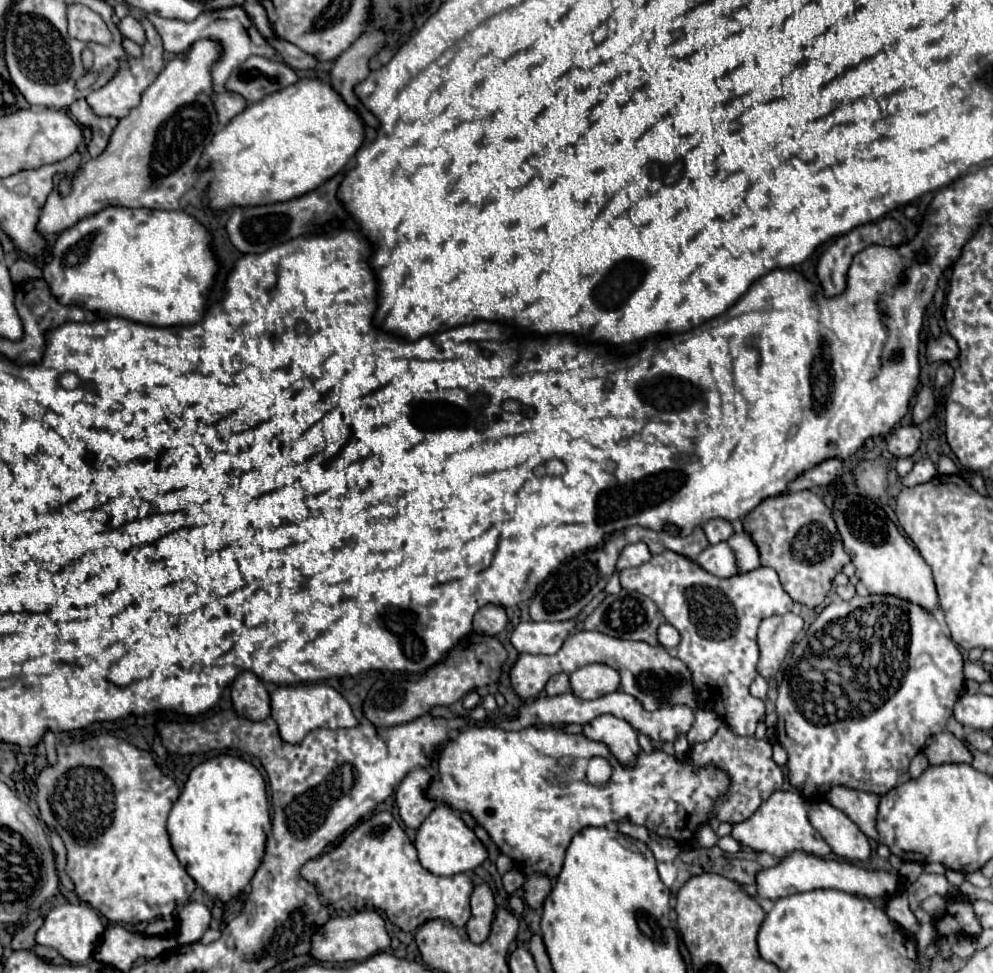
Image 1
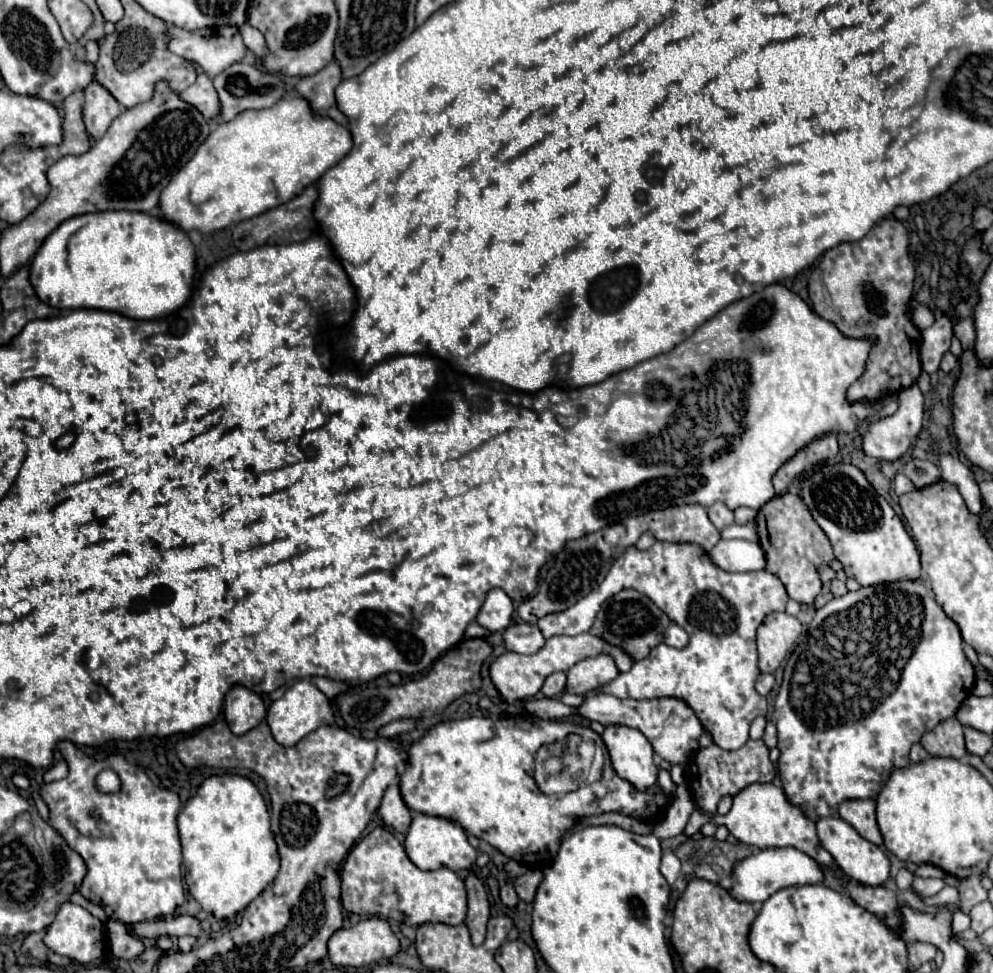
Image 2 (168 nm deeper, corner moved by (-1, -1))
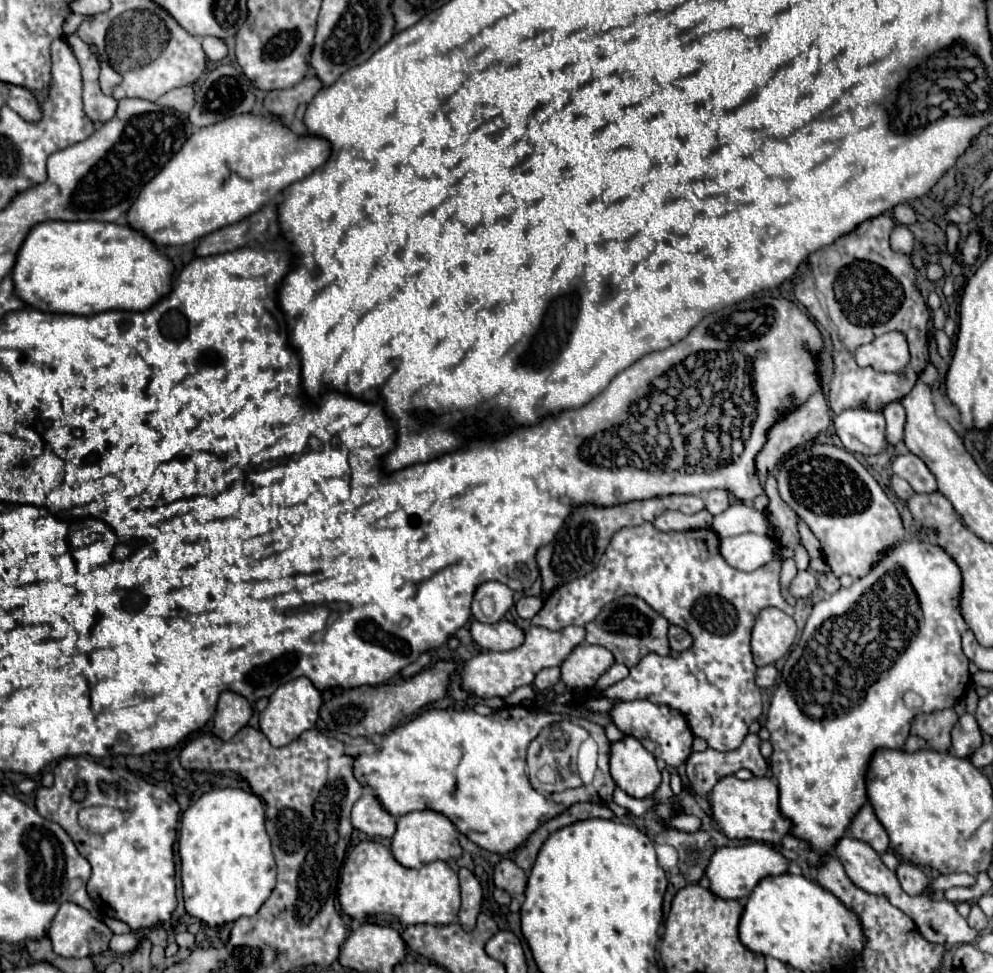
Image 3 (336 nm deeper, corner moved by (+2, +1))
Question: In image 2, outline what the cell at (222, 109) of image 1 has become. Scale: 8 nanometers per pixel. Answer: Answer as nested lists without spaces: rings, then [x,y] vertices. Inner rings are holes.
[[[204,73],[198,75],[198,79],[184,89],[182,99],[186,99],[186,103],[194,105],[206,119],[216,119],[220,115],[220,99],[218,93],[214,91],[214,85],[208,77],[204,77]]]

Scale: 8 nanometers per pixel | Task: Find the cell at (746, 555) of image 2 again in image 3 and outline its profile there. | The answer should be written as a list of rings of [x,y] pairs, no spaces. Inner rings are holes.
[[[743,533],[721,539],[721,555],[739,571],[755,571],[775,557],[777,543],[767,535]]]

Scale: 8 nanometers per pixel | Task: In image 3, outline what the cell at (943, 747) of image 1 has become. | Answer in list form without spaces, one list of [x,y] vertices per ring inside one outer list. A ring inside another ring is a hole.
[[[953,709],[921,713],[911,723],[911,735],[923,737],[931,749],[949,751],[951,749],[951,729],[957,721],[957,713]]]

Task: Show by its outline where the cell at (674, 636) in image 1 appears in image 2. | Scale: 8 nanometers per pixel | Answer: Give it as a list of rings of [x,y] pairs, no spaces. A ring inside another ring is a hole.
[[[672,623],[672,625],[666,629],[664,643],[670,645],[670,647],[678,647],[678,649],[680,649],[680,647],[686,647],[686,643],[688,643],[688,635],[686,635],[686,631],[684,631],[680,625]]]

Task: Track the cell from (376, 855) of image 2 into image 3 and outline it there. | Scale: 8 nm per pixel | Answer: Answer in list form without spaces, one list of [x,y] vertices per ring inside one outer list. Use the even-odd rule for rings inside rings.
[[[365,839],[351,849],[343,863],[339,905],[341,911],[351,919],[387,913],[399,917],[403,925],[449,925],[455,921],[461,905],[459,881],[457,873],[445,861],[433,861],[421,869],[407,869],[395,861],[385,845]]]

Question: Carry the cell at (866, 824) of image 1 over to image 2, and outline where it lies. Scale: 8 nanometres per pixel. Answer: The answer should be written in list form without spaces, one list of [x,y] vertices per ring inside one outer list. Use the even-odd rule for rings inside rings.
[[[848,799],[840,805],[838,813],[864,839],[868,839],[874,845],[882,845],[882,835],[876,825],[876,801],[874,799]]]

